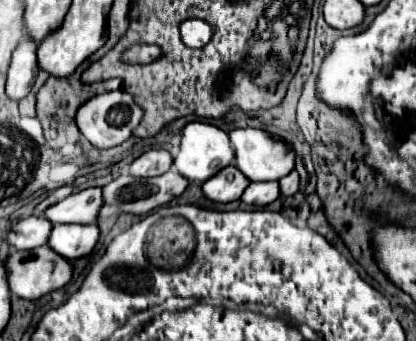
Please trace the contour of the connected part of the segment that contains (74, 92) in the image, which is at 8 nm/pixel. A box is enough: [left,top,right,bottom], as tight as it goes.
[36,63,120,147]

